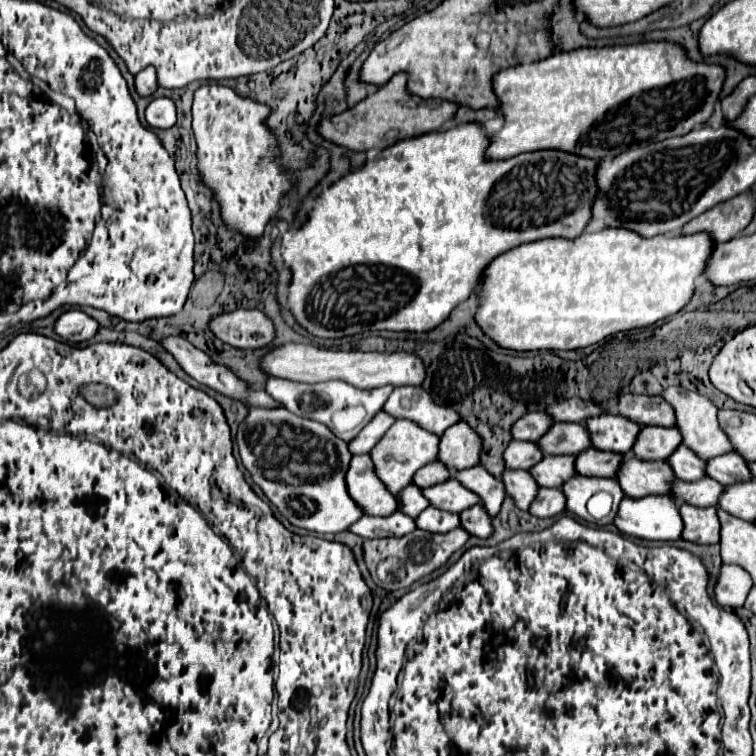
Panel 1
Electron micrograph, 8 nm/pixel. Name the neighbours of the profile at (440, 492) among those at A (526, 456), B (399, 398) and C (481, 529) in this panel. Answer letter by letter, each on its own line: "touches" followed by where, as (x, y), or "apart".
A: apart
B: apart
C: touches (468, 507)

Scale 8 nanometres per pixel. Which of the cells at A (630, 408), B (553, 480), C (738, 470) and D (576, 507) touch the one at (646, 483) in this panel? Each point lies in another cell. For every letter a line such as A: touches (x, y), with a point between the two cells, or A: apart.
A: apart
B: apart
C: apart
D: touches (620, 487)

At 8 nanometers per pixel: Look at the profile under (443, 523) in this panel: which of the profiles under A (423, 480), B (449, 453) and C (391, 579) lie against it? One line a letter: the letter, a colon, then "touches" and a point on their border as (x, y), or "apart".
A: apart
B: apart
C: touches (438, 532)

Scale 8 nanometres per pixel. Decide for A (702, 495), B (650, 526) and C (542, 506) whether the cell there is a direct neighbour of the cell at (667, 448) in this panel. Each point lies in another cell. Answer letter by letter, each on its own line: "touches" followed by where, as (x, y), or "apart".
A: apart
B: apart
C: apart

